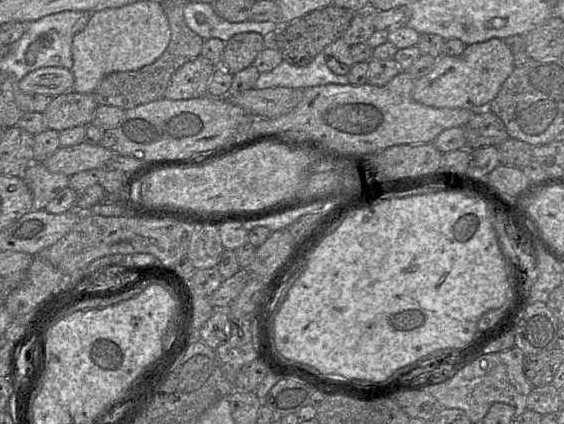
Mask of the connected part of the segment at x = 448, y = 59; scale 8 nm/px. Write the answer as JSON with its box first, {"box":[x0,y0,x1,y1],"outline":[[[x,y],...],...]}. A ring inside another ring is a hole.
{"box":[412,38,513,111],"outline":[[[492,38],[485,42],[466,45],[459,56],[441,55],[437,58],[433,69],[414,81],[412,97],[416,102],[431,107],[481,111],[495,98],[513,69],[512,52],[503,40]]]}

